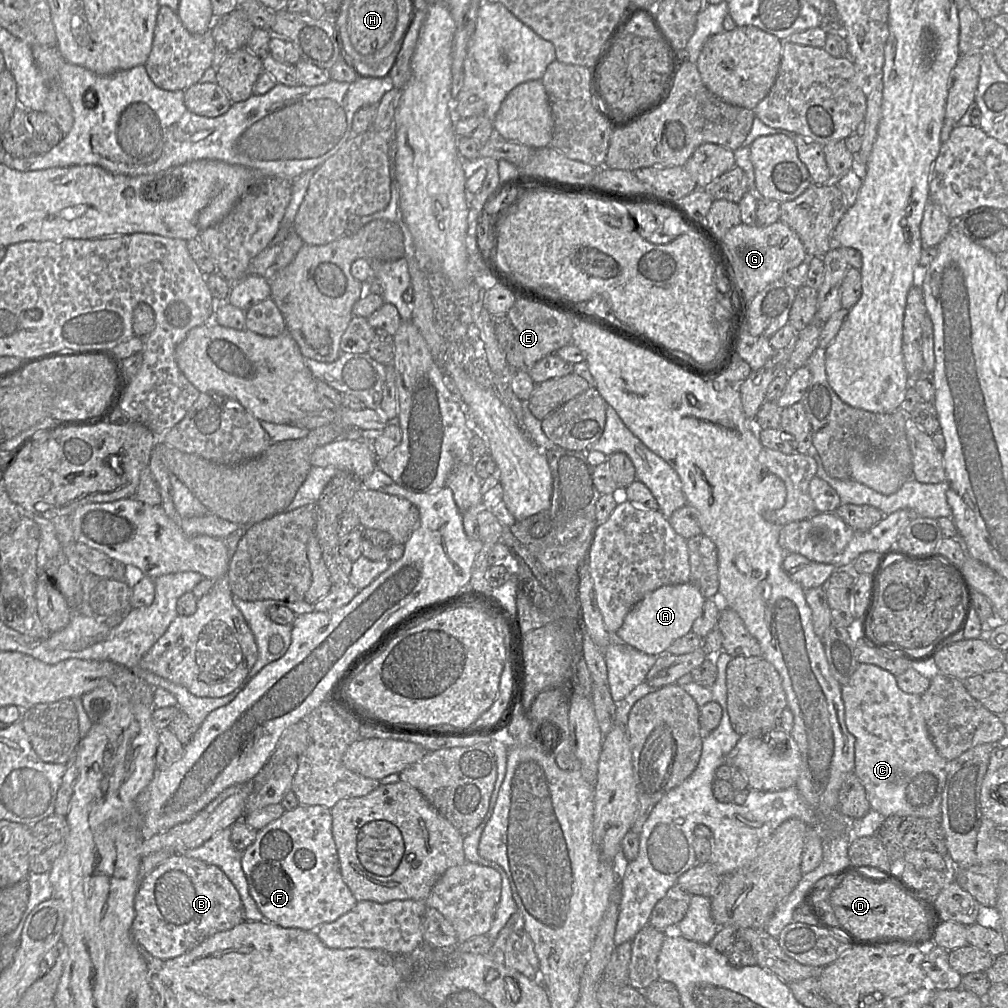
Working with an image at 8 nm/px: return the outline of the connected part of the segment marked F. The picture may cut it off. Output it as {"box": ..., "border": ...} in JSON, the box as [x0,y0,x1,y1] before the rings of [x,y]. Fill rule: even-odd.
{"box":[241,805,357,931],"border":[[[299,805],[285,811],[278,819],[257,831],[255,841],[243,851],[241,865],[249,893],[260,912],[268,922],[283,928],[315,931],[319,926],[337,920],[357,904],[341,875],[332,834],[332,815],[325,806]]]}

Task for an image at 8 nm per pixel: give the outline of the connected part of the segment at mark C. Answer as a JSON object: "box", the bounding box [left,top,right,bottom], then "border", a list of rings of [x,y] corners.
{"box":[841,663,947,818],"border":[[[860,663],[847,684],[841,686],[845,723],[855,737],[854,772],[865,787],[872,809],[886,817],[911,815],[939,818],[942,794],[947,777],[947,760],[935,747],[925,722],[921,695],[902,691],[891,672],[873,664]]]}

